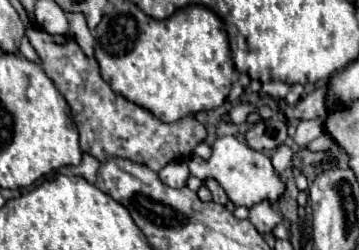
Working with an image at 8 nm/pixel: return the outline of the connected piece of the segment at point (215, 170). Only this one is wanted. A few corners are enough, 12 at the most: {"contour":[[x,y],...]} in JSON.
{"contour":[[218,137],[212,157],[190,157],[236,207],[272,203],[286,185],[270,157],[236,137]]}

